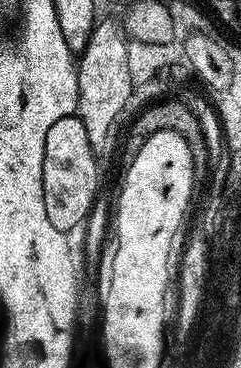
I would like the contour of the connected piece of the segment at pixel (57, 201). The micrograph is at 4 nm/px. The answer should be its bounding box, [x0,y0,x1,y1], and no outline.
[42,114,98,233]

